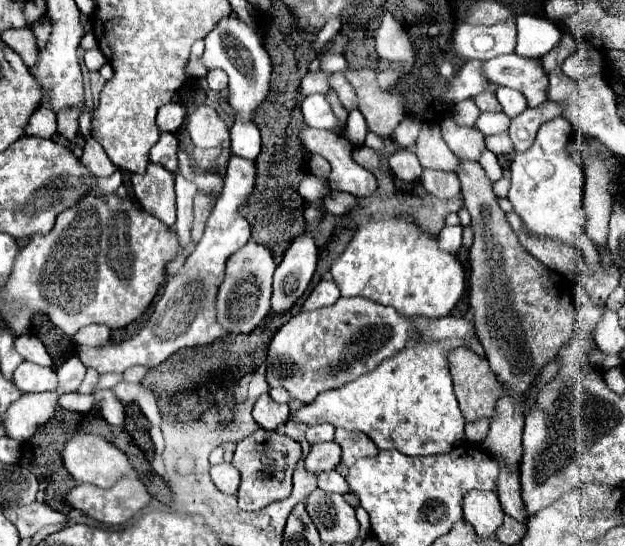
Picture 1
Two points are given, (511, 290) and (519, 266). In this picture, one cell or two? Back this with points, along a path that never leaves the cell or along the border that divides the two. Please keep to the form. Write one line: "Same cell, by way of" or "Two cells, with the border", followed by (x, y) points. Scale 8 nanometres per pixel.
Same cell, by way of (518, 278)

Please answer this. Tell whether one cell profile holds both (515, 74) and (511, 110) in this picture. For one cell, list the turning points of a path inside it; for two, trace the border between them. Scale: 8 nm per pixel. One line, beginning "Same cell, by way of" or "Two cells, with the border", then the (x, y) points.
Two cells, with the border (496, 87), (508, 87), (519, 90), (526, 97), (527, 105), (529, 107)

